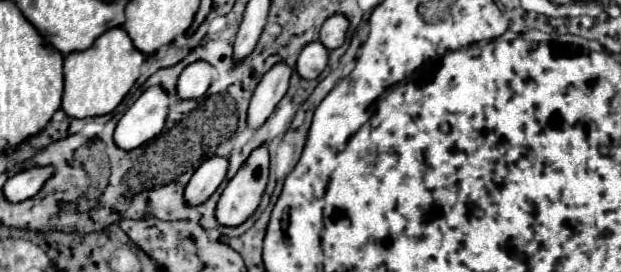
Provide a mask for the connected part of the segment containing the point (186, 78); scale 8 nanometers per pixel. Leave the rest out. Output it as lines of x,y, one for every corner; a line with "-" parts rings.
197,60
193,64
189,64
181,76
179,76
179,84
177,84
177,94
181,100
189,100
189,98
201,98
213,78
213,66
205,60

